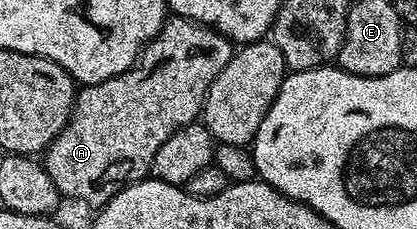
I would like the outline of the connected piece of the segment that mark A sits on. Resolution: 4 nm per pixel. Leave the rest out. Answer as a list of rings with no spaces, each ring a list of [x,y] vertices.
[[[171,17],[163,24],[158,35],[144,46],[139,58],[135,60],[135,63],[129,70],[112,79],[106,79],[104,83],[92,83],[84,86],[75,96],[75,108],[71,111],[70,121],[63,126],[63,132],[59,134],[58,138],[51,143],[51,146],[45,152],[47,172],[57,185],[60,196],[67,198],[68,195],[69,198],[80,199],[83,203],[102,205],[109,202],[119,191],[124,191],[131,183],[137,183],[141,179],[148,178],[151,162],[157,153],[157,149],[161,149],[161,145],[165,145],[165,141],[172,133],[181,127],[187,127],[190,123],[196,122],[200,118],[203,103],[207,100],[207,91],[221,73],[221,69],[225,69],[225,65],[229,65],[232,54],[233,44],[231,40],[224,37],[219,31],[214,31],[211,27],[204,27],[201,23],[194,23],[192,19]]]

